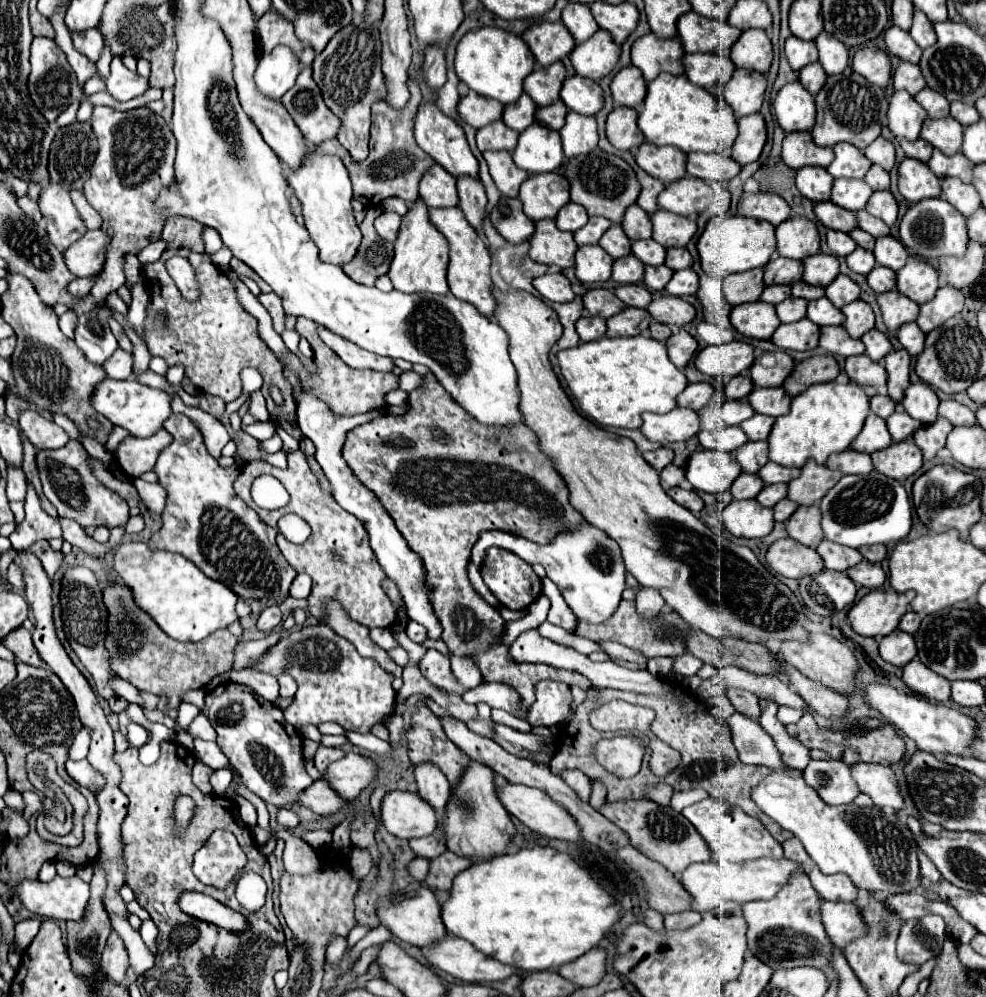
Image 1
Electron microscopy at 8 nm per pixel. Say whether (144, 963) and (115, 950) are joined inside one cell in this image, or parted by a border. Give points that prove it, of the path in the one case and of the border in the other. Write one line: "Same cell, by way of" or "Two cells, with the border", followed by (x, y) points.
Two cells, with the border (112, 929), (115, 929), (119, 933), (119, 936), (121, 936), (121, 938), (124, 940), (125, 946), (128, 950), (130, 966)

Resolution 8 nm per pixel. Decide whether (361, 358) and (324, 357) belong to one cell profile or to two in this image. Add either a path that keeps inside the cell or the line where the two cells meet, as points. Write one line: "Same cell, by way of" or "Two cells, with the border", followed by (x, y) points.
Two cells, with the border (318, 325), (317, 332), (320, 339), (329, 348), (332, 348), (337, 353), (337, 356), (351, 368), (392, 372)

